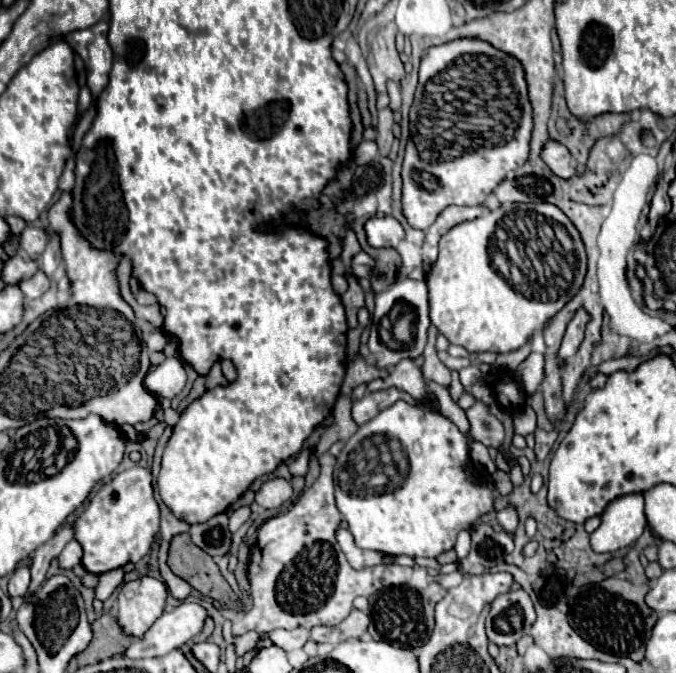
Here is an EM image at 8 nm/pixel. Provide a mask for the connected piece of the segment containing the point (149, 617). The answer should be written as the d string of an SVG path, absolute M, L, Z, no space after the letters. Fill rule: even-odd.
M141 577L123 583L119 589L119 625L127 635L141 637L163 615L165 599L167 587L161 579Z

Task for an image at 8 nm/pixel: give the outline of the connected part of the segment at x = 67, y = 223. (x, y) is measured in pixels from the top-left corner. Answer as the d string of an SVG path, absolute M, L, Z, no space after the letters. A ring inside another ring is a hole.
M63 193L61 199L49 209L49 231L61 235L61 251L63 251L63 259L67 263L67 275L71 279L73 303L97 307L97 309L113 309L113 311L123 313L131 323L135 323L133 309L121 297L119 281L115 275L115 269L117 269L119 261L123 259L123 255L115 253L115 251L99 251L99 249L91 247L91 243L87 243L87 239L83 239L83 235L79 235L79 231L75 231L75 223L71 223L71 207L73 207L71 193Z

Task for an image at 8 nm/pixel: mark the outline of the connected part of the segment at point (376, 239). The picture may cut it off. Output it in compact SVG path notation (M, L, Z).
M371 217L365 223L367 243L371 247L397 247L405 237L403 227L393 217Z

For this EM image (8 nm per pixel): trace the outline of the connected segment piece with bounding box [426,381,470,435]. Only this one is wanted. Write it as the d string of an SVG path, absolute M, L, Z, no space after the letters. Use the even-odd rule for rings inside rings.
M435 382L426 384L428 393L433 393L440 405L440 413L450 419L463 434L469 435L469 421L465 411L455 403L449 393L449 388L441 386Z

